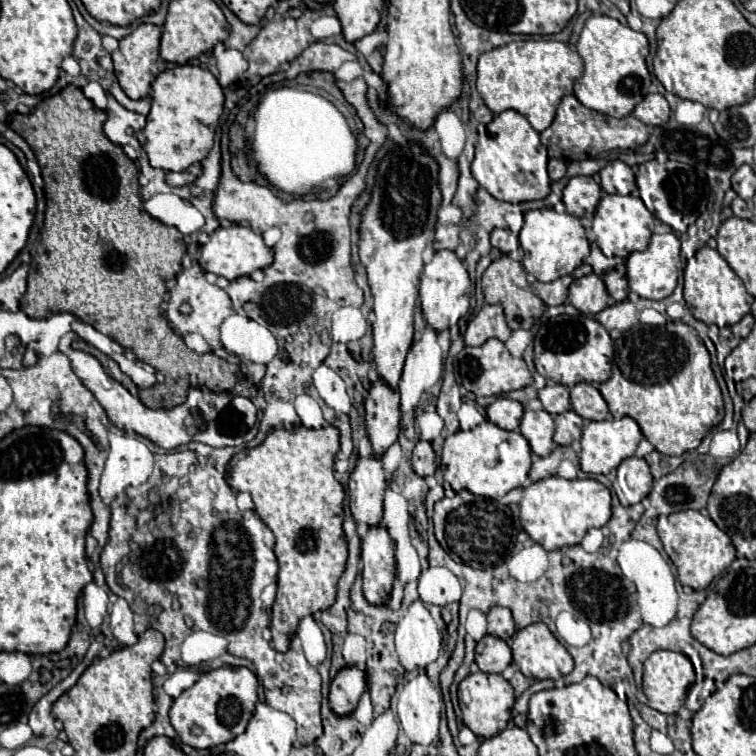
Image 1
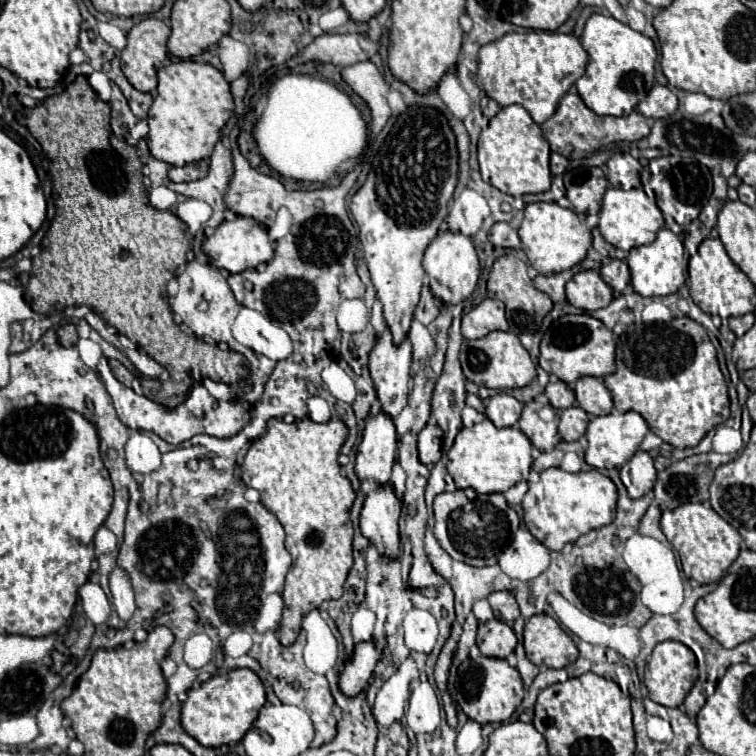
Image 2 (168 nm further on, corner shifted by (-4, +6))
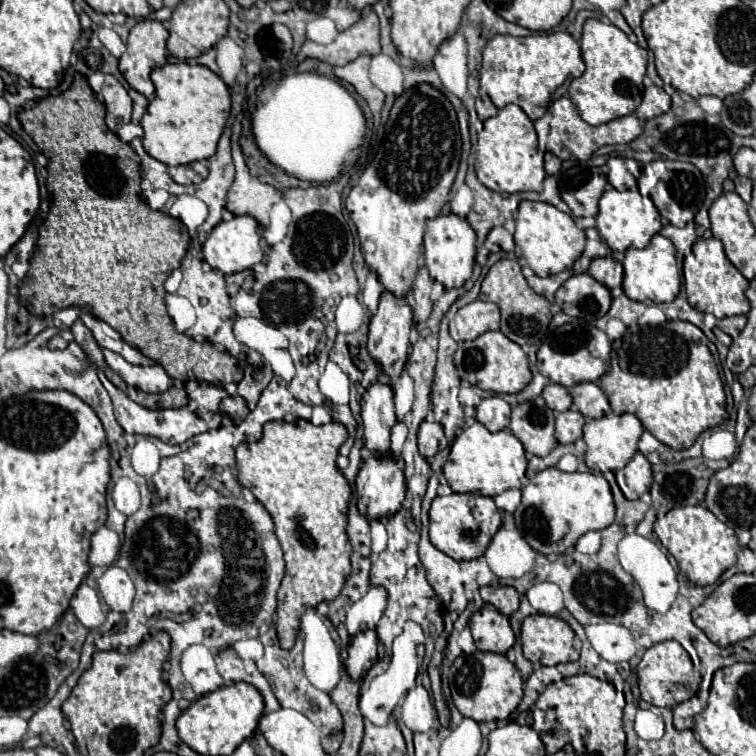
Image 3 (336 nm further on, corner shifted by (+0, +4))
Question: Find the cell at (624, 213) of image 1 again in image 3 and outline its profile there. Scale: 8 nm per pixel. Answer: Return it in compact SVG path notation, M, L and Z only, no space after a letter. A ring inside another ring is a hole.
M608 188L600 198L600 212L596 216L596 222L598 222L596 228L600 236L614 252L626 252L628 248L646 248L652 236L658 234L662 228L658 210L652 204L646 208L644 198L640 196L638 190L618 192L614 188Z

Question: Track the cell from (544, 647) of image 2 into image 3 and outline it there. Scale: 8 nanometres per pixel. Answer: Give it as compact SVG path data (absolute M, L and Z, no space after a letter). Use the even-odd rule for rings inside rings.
M532 614L522 622L522 646L524 656L542 666L556 666L562 662L576 662L578 652L574 648L574 630L558 616Z

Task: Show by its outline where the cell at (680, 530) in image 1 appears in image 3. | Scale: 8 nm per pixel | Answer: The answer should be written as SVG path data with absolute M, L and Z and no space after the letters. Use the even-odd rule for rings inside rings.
M700 504L670 510L666 516L654 522L654 534L660 538L662 546L676 558L680 572L696 586L714 584L724 574L724 570L732 568L738 560L736 554L740 546L736 540L736 532Z

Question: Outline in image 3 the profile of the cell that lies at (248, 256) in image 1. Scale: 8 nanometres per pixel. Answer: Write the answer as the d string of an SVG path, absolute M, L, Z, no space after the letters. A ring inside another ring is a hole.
M234 216L230 222L220 222L206 238L202 246L204 260L214 268L224 274L234 274L242 272L246 268L252 268L264 258L266 252L266 242L262 236L260 224L252 216Z

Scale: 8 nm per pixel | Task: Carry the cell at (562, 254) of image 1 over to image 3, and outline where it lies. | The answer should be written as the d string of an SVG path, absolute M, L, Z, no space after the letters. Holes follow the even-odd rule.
M522 200L516 214L516 232L514 242L520 250L520 256L528 262L528 266L538 276L558 274L562 270L570 270L572 264L583 254L588 238L585 231L589 229L578 228L570 214L560 212L556 206L546 202L530 202Z

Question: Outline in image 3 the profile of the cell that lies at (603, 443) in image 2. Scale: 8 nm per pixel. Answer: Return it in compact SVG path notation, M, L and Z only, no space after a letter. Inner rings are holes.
M620 414L620 416L604 416L598 420L586 420L584 426L584 442L588 444L586 450L586 466L592 472L608 472L624 468L638 450L638 440L644 432L642 422L634 414Z

